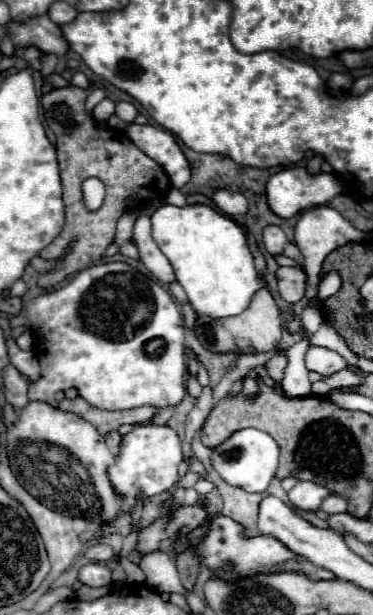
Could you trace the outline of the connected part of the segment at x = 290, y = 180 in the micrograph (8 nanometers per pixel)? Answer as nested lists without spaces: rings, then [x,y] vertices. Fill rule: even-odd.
[[[287,168],[287,170],[281,170],[269,178],[269,182],[267,182],[267,204],[277,216],[293,218],[301,210],[327,204],[331,198],[335,198],[343,190],[345,190],[345,186],[337,178],[337,174],[321,172],[317,176],[309,176],[305,168]]]

